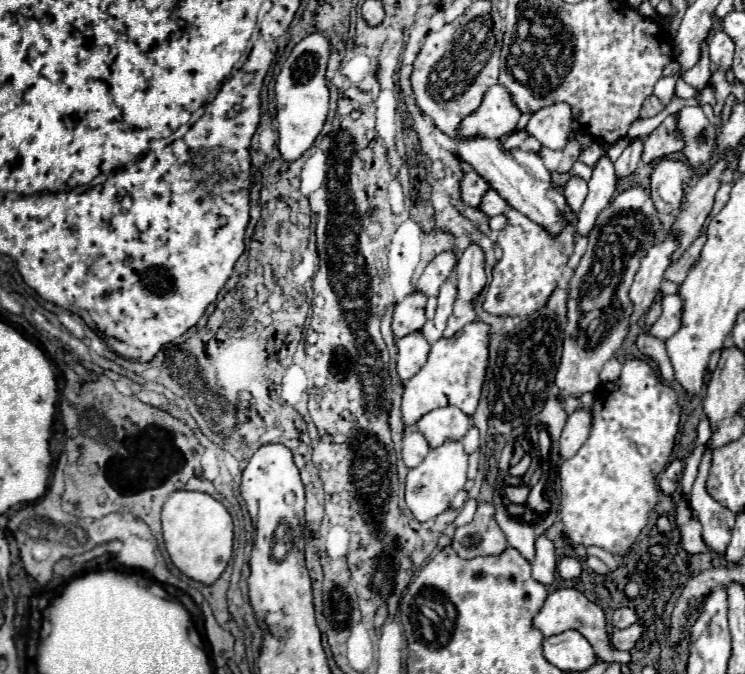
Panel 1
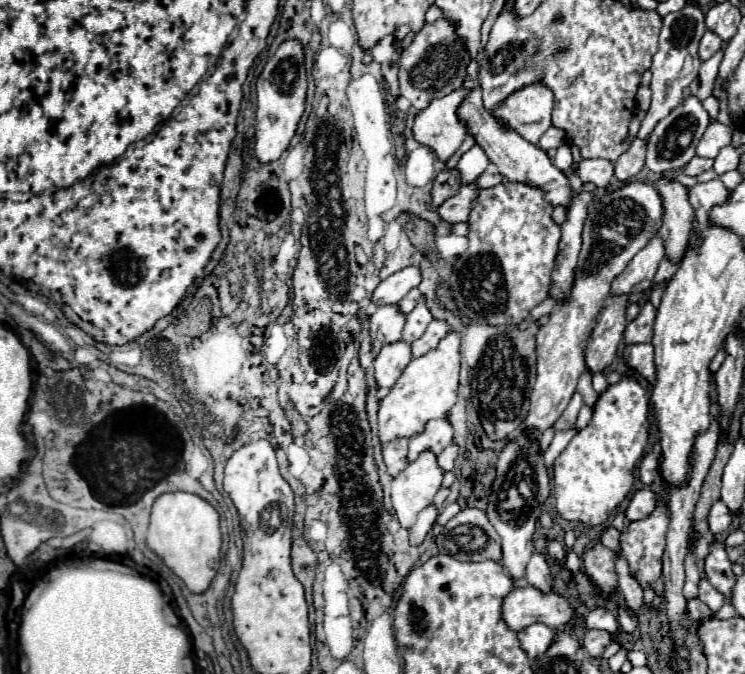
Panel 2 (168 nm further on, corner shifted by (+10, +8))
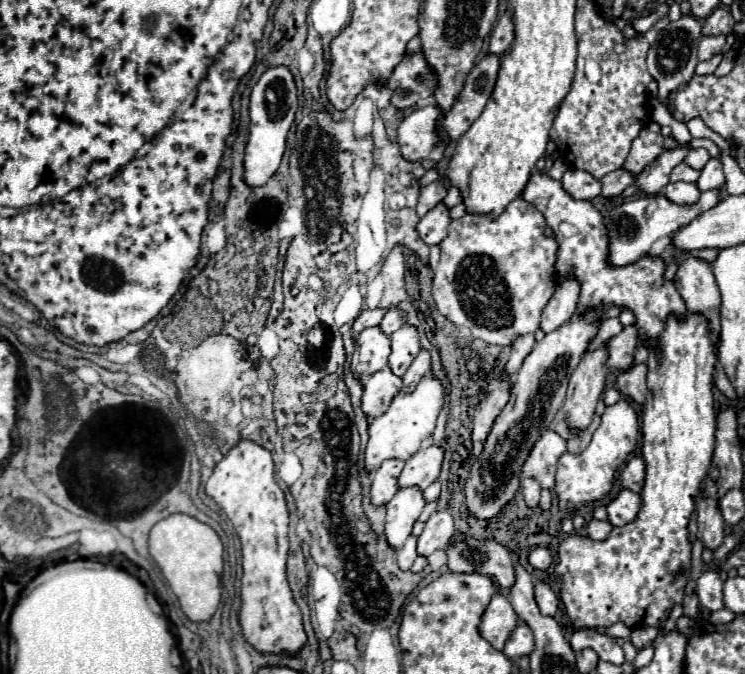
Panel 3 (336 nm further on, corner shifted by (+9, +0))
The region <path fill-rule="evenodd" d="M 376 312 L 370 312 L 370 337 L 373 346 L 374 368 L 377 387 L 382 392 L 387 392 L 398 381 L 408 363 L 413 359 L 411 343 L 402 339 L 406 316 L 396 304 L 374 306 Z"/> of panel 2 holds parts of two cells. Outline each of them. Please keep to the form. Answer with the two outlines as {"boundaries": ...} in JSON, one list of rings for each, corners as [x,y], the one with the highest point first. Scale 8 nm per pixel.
{"boundaries":[[[[396,304],[374,306],[376,312],[370,312],[370,337],[373,355],[385,344],[393,344],[402,339],[406,316]]],[[[400,339],[393,344],[385,344],[374,357],[377,387],[387,392],[413,359],[411,343]]]]}

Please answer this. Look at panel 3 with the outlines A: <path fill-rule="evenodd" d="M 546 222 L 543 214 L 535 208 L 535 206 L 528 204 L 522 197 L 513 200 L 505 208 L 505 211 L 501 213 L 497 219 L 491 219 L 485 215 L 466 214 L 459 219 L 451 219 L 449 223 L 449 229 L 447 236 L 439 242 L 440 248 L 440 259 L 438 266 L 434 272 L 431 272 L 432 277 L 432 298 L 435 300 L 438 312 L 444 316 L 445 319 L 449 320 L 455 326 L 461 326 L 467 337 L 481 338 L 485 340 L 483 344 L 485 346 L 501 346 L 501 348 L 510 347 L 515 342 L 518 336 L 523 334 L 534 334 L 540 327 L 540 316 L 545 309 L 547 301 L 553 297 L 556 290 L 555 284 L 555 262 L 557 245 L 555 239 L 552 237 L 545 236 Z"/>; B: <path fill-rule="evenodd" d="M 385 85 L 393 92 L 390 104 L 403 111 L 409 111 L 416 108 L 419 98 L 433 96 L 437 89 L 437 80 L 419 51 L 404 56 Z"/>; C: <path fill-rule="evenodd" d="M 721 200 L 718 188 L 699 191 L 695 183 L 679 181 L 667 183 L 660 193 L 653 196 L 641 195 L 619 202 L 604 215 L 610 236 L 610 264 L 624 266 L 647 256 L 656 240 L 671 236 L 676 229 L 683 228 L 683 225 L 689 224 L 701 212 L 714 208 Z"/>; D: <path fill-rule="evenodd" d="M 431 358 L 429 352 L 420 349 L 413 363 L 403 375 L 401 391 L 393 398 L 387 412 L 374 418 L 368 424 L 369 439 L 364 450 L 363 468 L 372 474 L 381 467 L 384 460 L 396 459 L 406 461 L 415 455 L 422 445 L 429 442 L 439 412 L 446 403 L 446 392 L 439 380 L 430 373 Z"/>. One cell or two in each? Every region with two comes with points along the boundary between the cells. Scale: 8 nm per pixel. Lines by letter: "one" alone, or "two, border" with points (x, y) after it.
A: one
B: one
C: two, border (702, 191), (695, 201), (689, 204), (675, 203), (664, 195), (659, 194)
D: two, border (429, 373), (408, 393), (401, 391)

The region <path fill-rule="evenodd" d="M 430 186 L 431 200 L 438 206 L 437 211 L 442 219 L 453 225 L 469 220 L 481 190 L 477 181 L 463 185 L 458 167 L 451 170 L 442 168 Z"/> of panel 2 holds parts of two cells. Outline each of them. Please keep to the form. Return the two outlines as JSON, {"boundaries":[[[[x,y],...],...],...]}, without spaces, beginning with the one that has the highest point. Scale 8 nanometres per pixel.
{"boundaries":[[[[458,167],[451,170],[442,168],[430,186],[431,200],[433,204],[440,206],[452,196],[458,195],[458,191],[463,186],[461,172],[458,171]]],[[[477,181],[464,184],[458,191],[458,195],[452,196],[449,200],[444,201],[444,204],[438,206],[438,214],[449,224],[467,222],[480,190],[481,187],[478,187]]]]}

